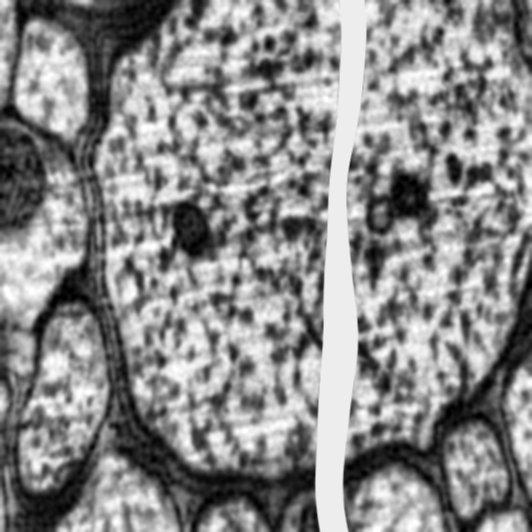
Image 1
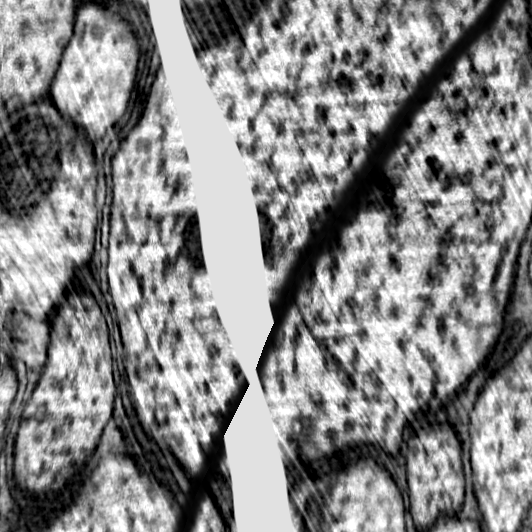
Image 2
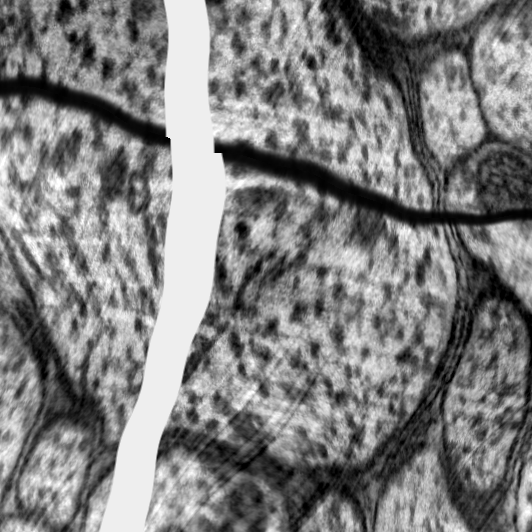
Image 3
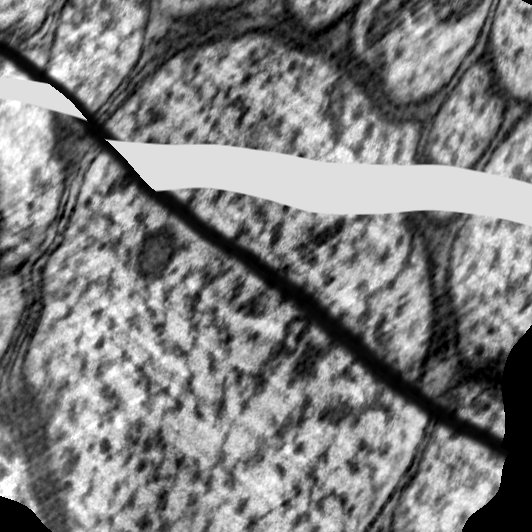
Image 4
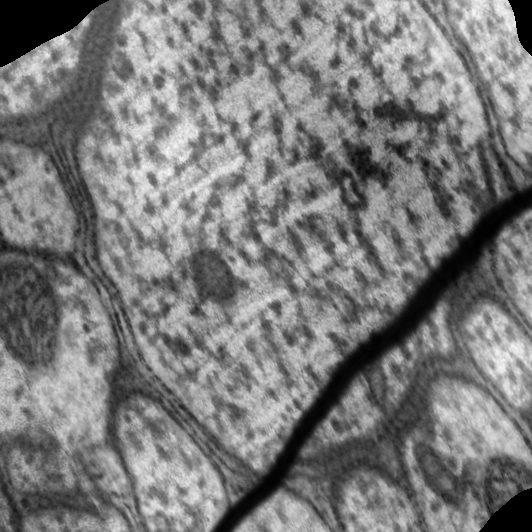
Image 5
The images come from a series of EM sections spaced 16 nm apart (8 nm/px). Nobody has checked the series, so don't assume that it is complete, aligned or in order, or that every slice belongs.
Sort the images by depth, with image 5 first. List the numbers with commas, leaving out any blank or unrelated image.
5, 4, 3, 2, 1

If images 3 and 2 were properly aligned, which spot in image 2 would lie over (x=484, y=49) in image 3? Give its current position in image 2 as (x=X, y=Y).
(x=58, y=0)

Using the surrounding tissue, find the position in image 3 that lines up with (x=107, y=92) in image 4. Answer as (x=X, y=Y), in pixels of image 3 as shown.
(x=462, y=364)

